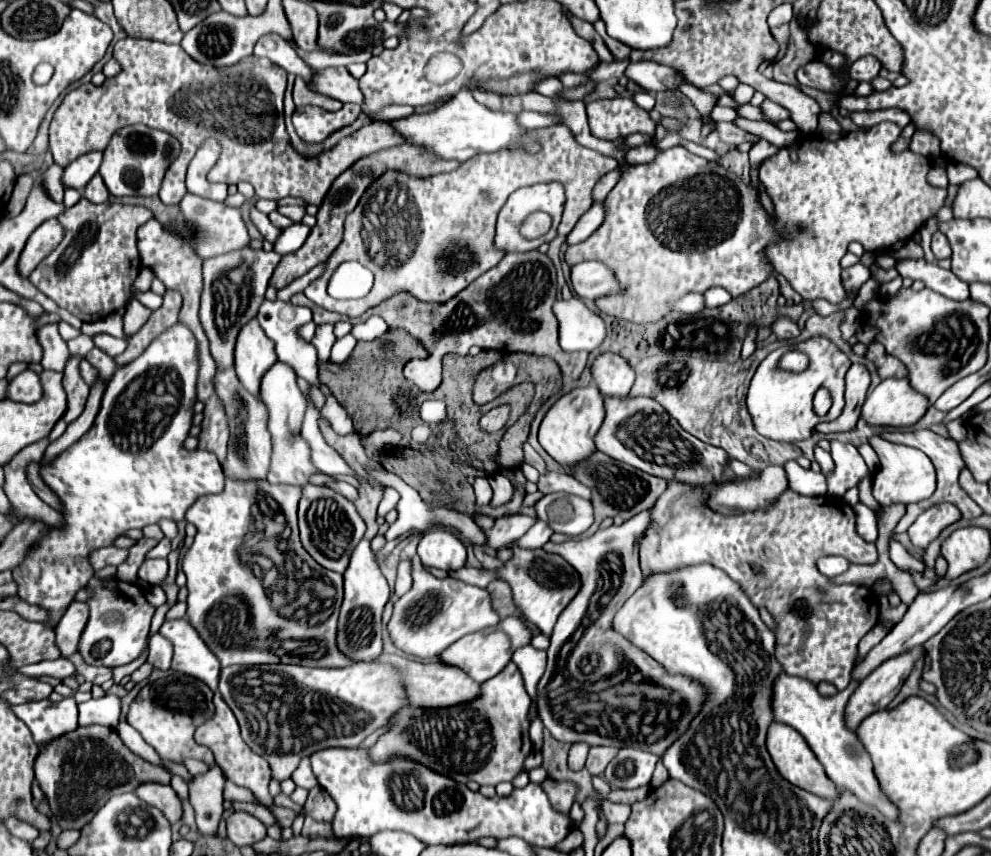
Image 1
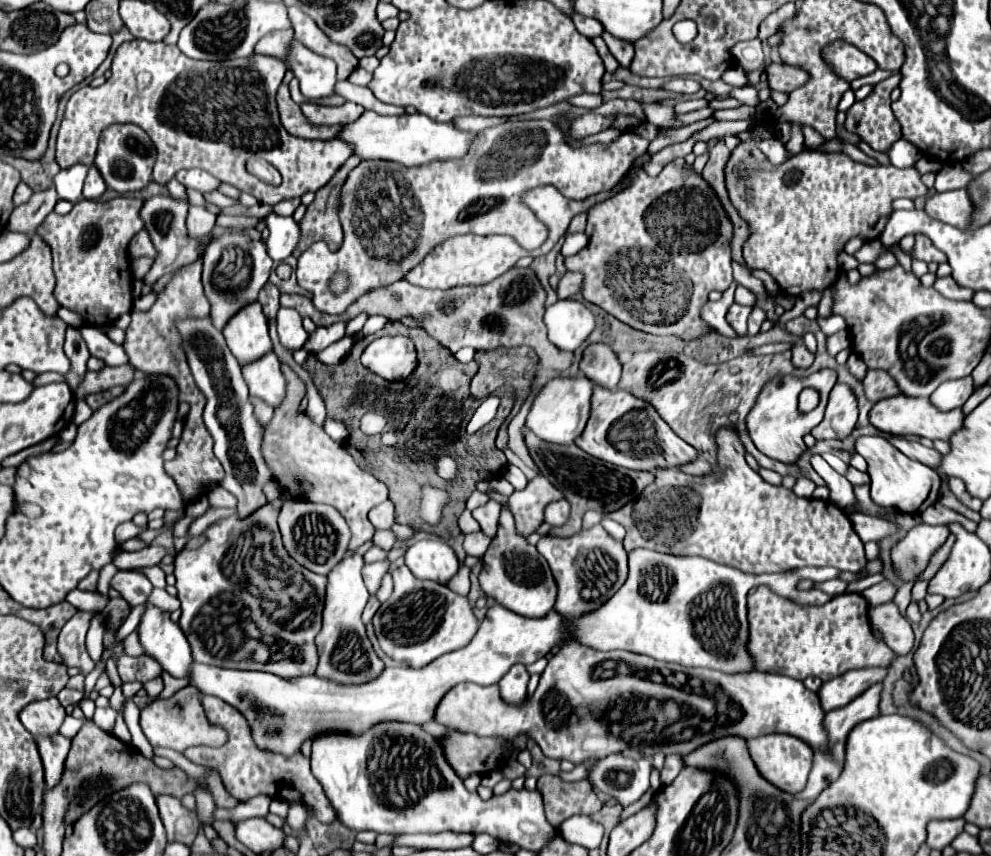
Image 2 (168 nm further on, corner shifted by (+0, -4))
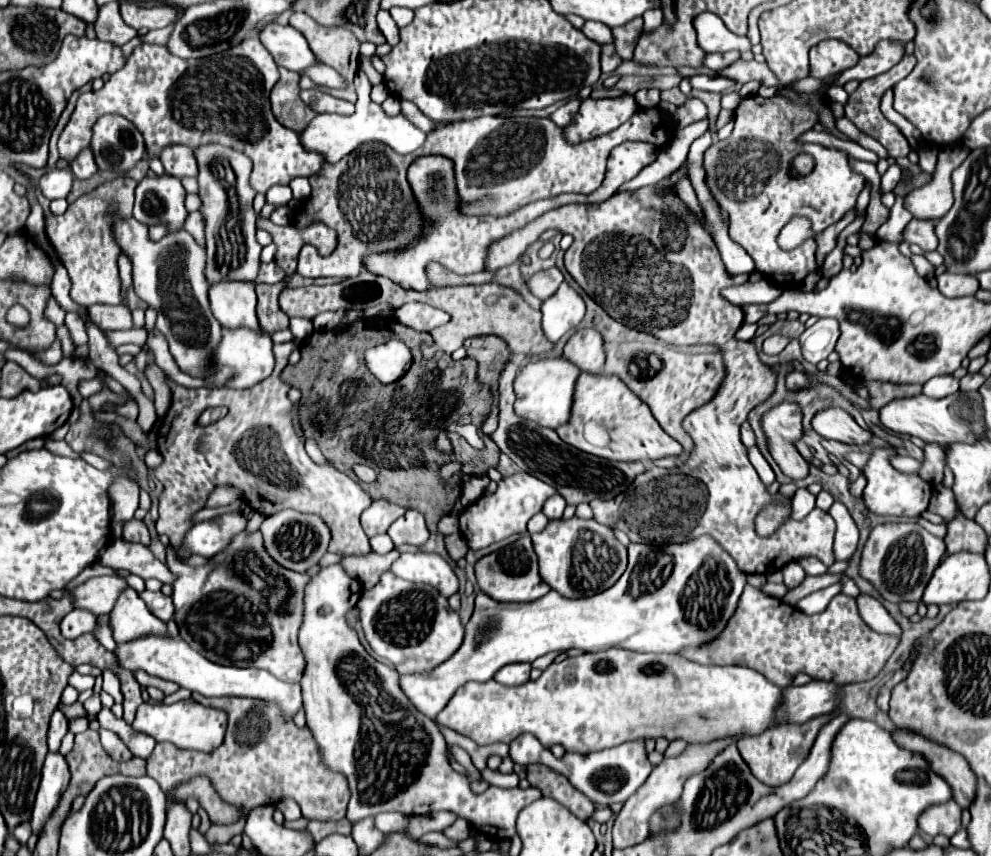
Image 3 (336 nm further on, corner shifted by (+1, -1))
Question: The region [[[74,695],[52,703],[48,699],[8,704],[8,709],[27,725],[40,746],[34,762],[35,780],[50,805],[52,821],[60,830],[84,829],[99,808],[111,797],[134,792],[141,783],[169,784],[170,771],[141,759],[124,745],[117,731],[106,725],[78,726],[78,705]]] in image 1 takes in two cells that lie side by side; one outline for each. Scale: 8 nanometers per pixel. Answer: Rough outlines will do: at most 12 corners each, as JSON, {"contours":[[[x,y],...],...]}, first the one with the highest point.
{"contours":[[[74,695],[8,704],[37,745],[78,726]],[[98,724],[40,745],[34,774],[59,831],[111,797],[169,784]]]}

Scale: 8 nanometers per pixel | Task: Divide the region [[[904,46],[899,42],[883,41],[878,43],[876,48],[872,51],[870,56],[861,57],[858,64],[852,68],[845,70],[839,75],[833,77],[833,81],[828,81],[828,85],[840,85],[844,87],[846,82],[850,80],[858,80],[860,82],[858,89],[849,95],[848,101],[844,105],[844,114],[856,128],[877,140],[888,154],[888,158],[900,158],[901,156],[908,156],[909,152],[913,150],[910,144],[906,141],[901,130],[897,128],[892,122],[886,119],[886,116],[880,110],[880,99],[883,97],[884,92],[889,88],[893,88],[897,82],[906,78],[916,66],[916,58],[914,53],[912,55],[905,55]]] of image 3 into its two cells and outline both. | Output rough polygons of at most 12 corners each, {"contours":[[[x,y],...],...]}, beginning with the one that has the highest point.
{"contours":[[[880,42],[870,56],[827,84],[844,87],[884,74],[905,56],[899,42]],[[905,55],[888,72],[860,82],[844,114],[877,140],[888,158],[913,150],[880,110],[884,92],[906,78],[916,58]]]}

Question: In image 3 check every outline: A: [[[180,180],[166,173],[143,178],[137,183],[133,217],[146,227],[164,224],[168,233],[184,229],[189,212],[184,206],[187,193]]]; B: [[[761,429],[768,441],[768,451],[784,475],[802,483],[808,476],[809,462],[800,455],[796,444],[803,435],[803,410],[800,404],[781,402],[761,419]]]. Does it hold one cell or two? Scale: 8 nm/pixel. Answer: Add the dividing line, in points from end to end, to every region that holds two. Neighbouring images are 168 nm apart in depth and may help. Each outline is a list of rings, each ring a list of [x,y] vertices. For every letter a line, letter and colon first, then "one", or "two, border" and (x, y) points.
A: one
B: one

